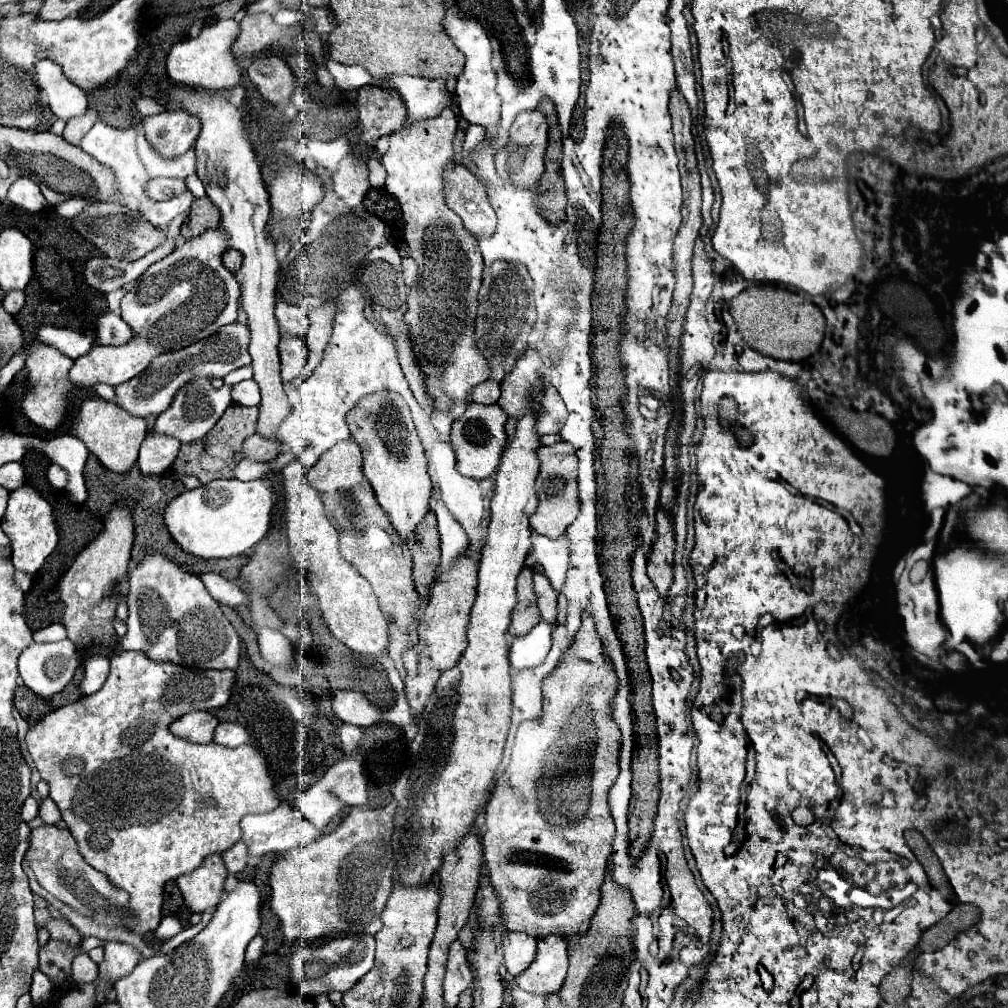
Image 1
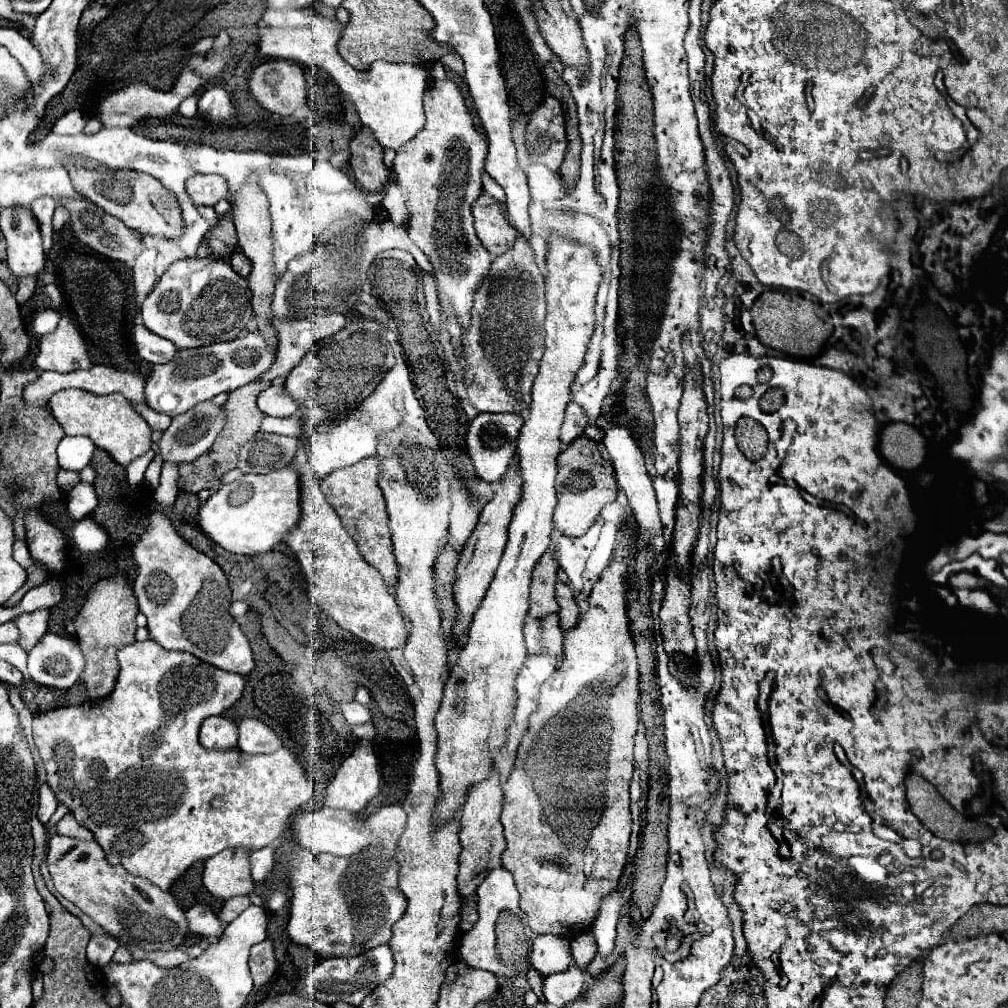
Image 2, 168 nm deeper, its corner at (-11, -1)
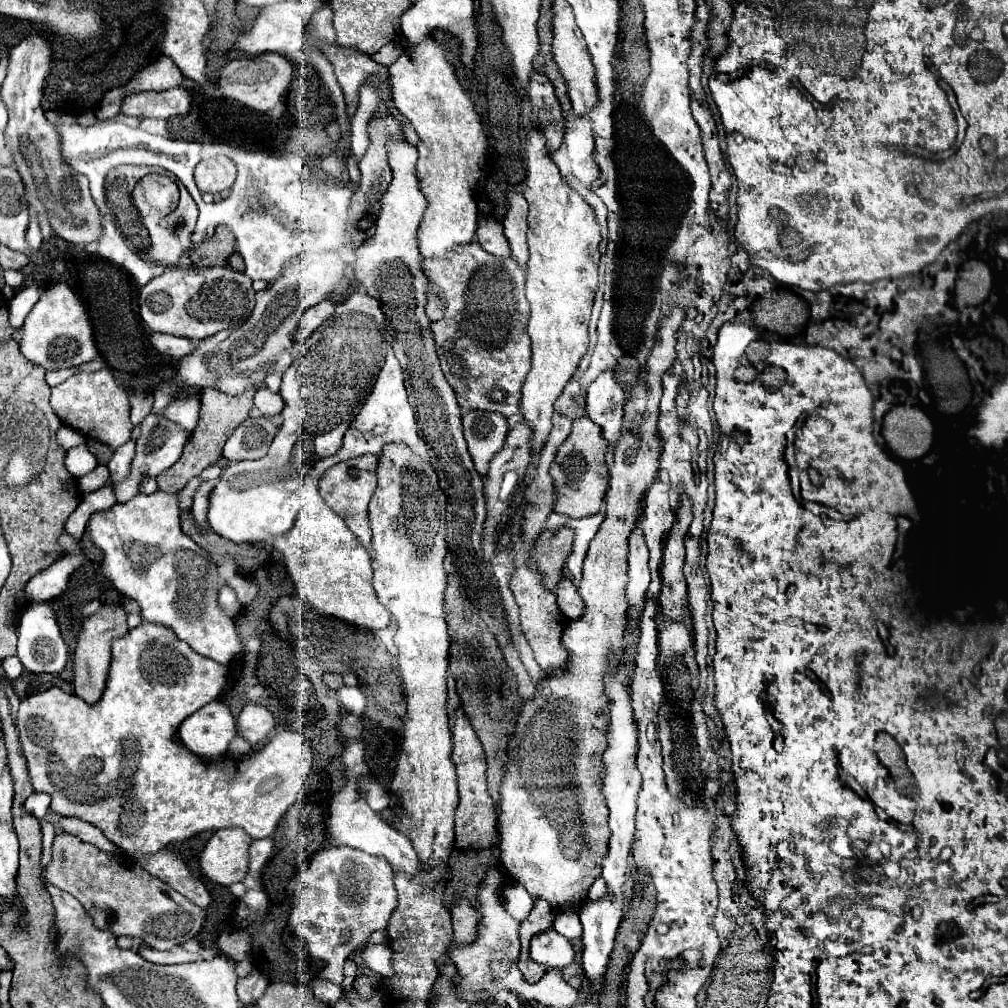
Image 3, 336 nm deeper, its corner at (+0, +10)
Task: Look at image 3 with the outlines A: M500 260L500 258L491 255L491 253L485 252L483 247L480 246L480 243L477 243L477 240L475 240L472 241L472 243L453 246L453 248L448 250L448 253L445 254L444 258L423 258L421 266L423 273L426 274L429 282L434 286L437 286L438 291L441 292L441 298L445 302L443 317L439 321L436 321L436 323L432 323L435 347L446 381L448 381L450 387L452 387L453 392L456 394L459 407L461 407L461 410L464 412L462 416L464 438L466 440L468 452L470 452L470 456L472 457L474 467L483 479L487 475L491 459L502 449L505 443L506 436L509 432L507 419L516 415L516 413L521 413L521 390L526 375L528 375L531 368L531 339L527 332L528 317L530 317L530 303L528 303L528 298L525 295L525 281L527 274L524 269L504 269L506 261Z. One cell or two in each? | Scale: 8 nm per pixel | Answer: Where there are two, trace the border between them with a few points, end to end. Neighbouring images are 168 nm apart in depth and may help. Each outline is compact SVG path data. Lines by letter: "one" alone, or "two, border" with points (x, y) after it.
A: two, border (464, 413), (472, 409), (488, 410), (498, 412), (506, 419)

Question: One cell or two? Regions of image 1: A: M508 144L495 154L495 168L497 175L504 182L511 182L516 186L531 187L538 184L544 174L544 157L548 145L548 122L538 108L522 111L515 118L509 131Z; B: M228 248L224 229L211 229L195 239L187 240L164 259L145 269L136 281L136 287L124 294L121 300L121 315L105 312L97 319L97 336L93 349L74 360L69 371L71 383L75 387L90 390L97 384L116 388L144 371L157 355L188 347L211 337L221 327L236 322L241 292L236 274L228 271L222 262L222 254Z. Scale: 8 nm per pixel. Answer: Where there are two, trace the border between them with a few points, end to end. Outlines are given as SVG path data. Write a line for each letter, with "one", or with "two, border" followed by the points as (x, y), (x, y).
A: one
B: two, border (121, 315), (123, 321), (131, 329), (131, 338), (119, 345), (94, 344)

